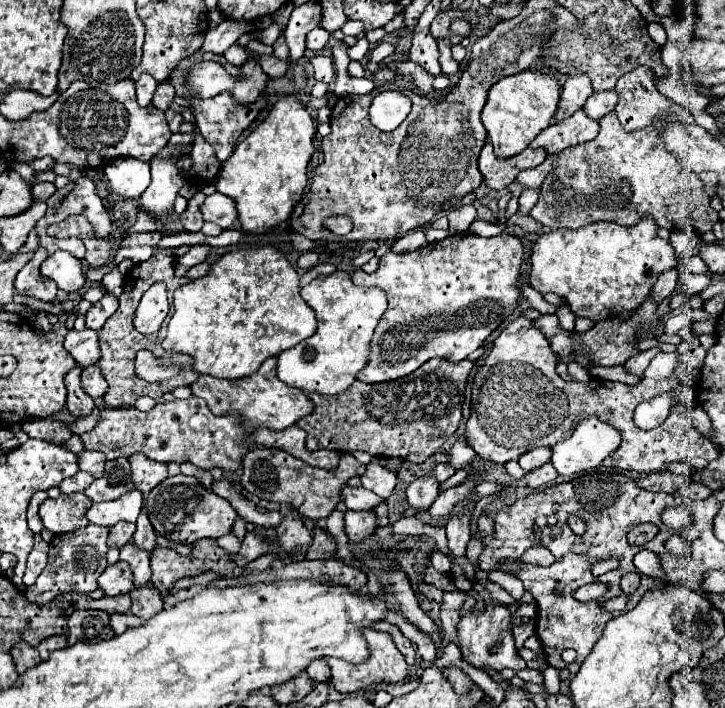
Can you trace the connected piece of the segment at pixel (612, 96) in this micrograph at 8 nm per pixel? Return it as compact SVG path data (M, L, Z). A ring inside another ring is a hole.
M601 90L601 92L593 92L593 94L589 96L589 100L585 102L583 110L587 112L587 116L589 116L589 118L599 120L599 118L603 118L607 112L611 112L611 110L615 108L617 98L619 98L619 96L617 96L617 92L615 92L615 90Z

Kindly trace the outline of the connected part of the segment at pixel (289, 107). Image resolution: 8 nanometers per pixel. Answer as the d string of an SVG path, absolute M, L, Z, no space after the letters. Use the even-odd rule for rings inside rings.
M285 94L277 98L267 118L259 122L257 128L253 128L251 134L237 144L233 156L221 166L215 186L217 192L227 194L235 200L243 230L261 234L291 216L307 184L307 166L315 152L315 129L321 123L329 123L330 119L331 108L327 104L320 109L313 122L311 114L299 102L299 98Z

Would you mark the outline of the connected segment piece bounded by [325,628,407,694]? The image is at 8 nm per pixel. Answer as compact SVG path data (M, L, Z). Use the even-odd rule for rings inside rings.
M363 628L361 632L369 644L369 660L361 662L361 664L349 664L345 660L337 660L337 658L325 658L325 662L329 664L331 668L331 682L333 686L339 690L339 692L357 692L357 690L365 690L369 688L371 684L377 684L377 682L389 682L389 684L395 684L395 682L401 682L405 680L407 676L407 662L405 662L405 656L397 650L393 638L387 634L387 632L377 632L373 628Z

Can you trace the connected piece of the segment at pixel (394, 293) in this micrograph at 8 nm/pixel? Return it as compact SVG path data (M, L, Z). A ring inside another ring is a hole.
M463 232L459 236L453 234L441 242L427 244L415 252L405 254L387 252L379 260L379 268L375 274L365 274L361 268L355 270L355 274L351 276L353 284L365 288L377 286L387 294L389 300L387 312L381 316L379 326L375 328L371 340L369 362L359 372L357 378L361 382L389 382L415 372L421 364L425 364L431 358L447 358L449 362L459 362L467 358L517 308L517 298L521 294L519 290L521 260L523 260L523 246L515 236L507 232L493 238Z

